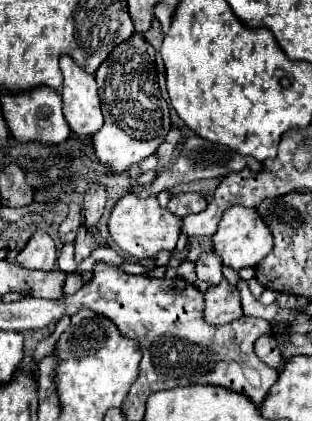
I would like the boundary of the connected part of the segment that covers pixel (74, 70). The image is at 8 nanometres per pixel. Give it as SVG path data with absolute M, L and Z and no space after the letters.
M68 56L60 58L60 68L64 74L60 96L64 104L66 122L74 134L94 136L102 124L102 110L100 110L96 78L92 74L86 74Z

